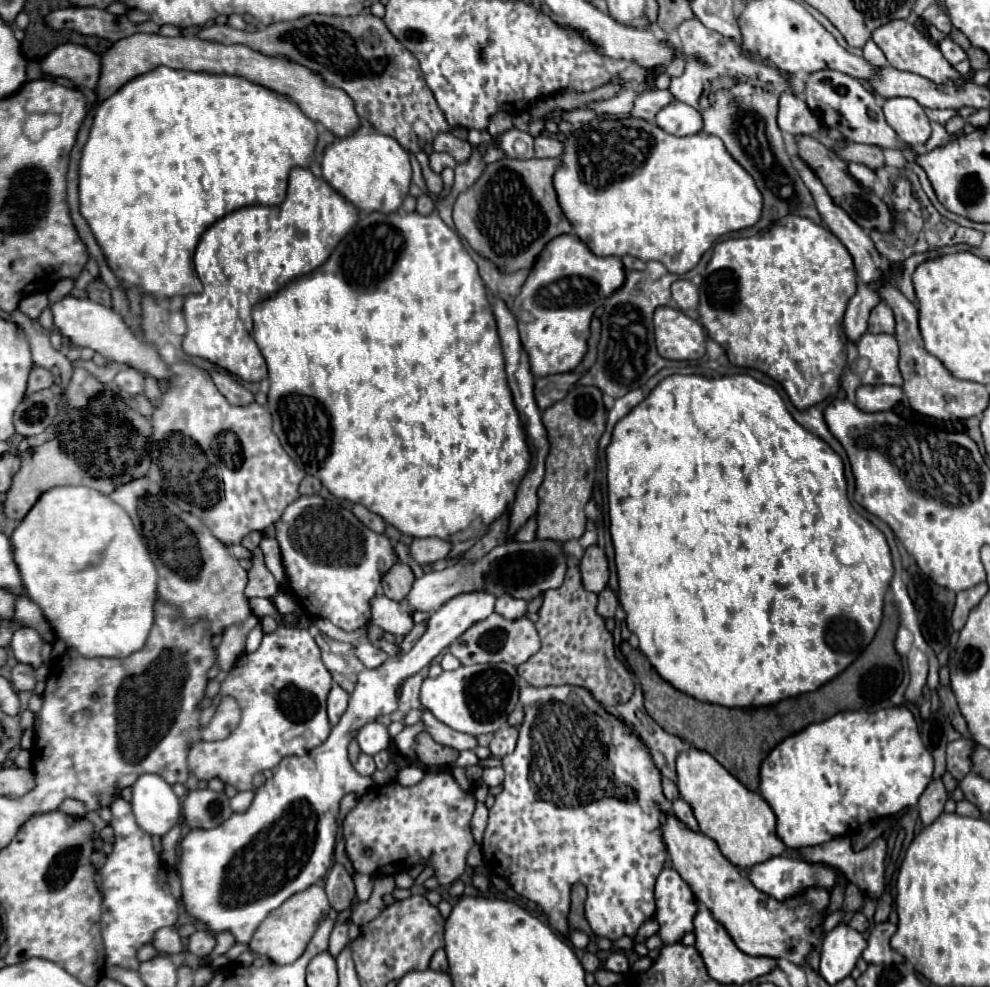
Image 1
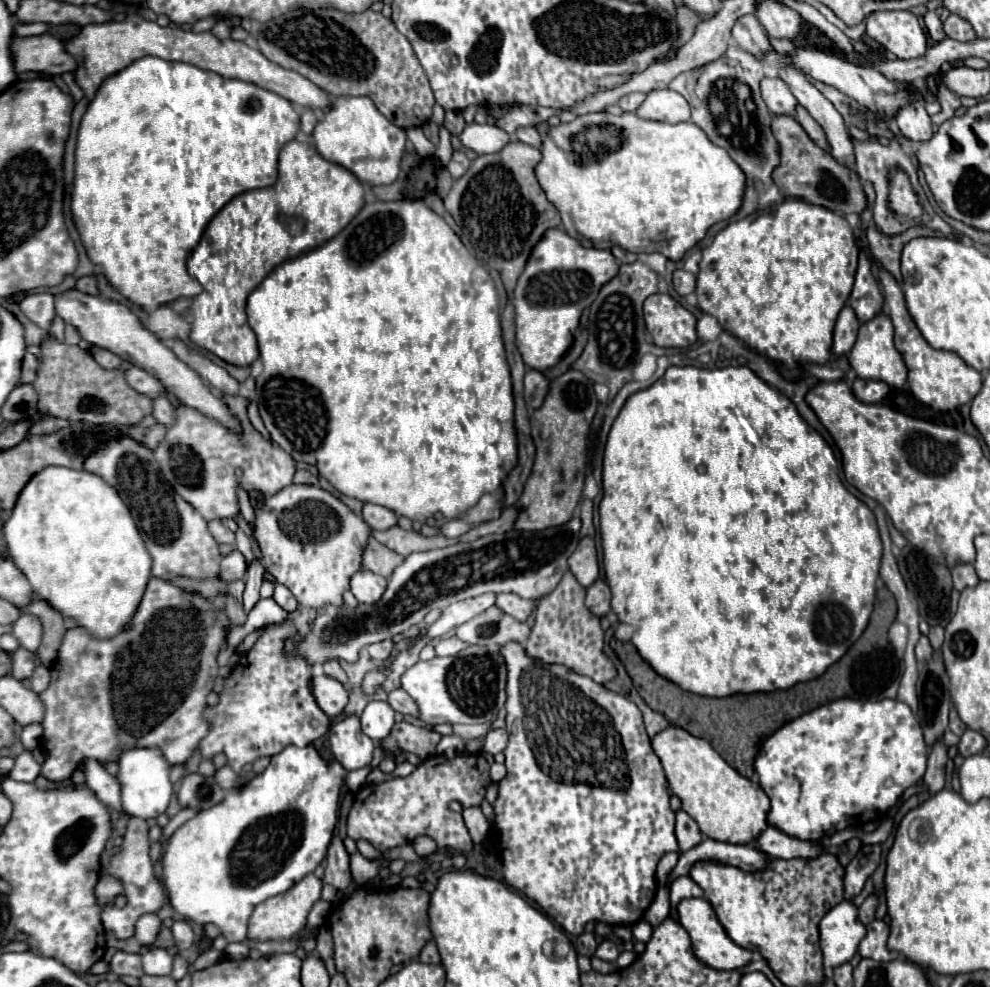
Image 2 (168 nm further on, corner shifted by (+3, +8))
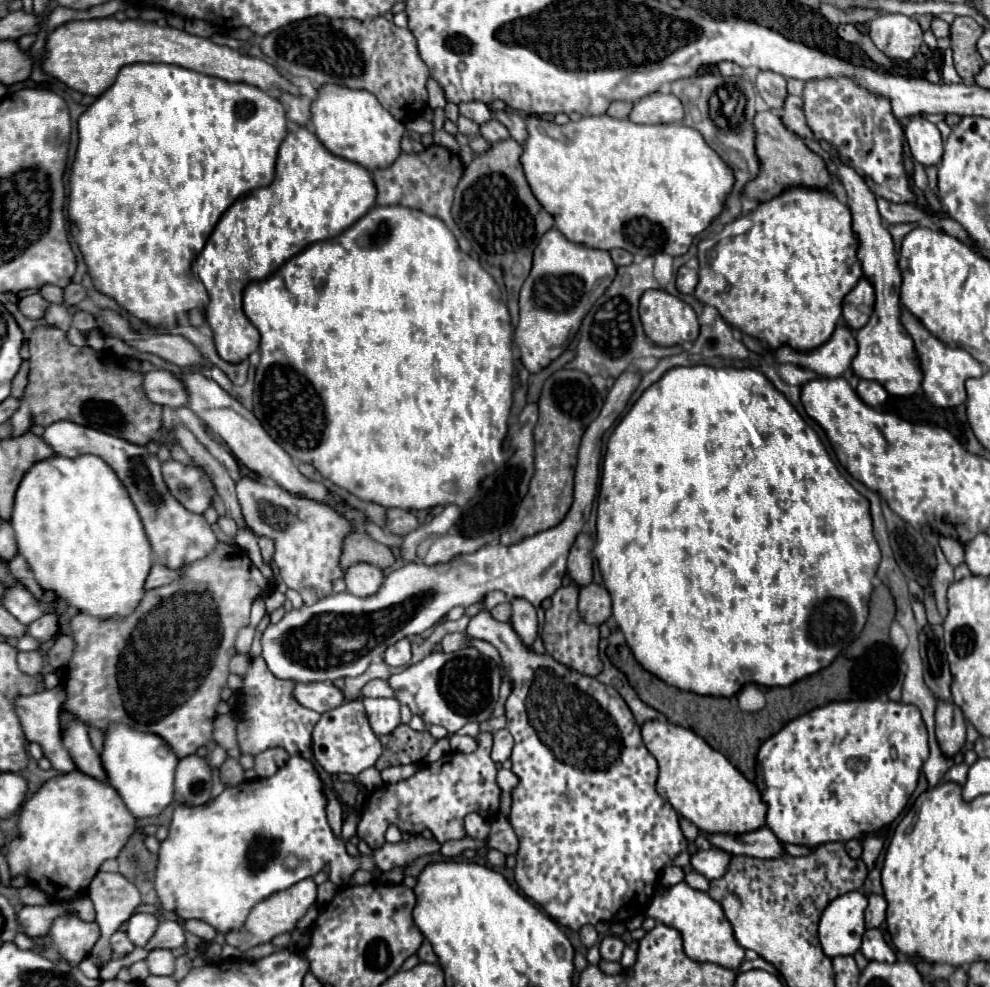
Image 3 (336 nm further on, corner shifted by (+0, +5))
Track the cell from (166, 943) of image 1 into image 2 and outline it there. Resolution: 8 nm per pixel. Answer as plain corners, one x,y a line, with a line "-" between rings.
146,913
146,915
142,915
142,917
136,921
134,937
136,937
136,941
140,941
142,945
150,945
150,943
154,943
160,927
162,927
160,917
154,915
154,913

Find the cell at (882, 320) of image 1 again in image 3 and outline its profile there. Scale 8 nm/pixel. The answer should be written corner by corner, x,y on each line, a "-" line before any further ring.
861,278
857,286
843,300
843,318
851,330
859,330
869,322
875,304
875,290
867,278

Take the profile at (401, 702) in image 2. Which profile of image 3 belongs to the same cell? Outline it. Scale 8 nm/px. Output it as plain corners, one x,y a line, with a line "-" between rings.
371,680
363,688
363,696
367,696
367,698
397,698
397,696
393,696
393,688
389,688
387,680

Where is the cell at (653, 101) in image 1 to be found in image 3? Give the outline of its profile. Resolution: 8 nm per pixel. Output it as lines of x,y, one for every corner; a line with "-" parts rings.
613,102
613,104
609,106
607,114
613,116
613,118
627,118
629,112
631,112
631,108
633,108
631,102

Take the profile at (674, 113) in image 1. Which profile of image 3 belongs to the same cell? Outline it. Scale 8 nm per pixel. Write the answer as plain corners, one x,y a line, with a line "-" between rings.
653,92
645,98
641,98
631,114
631,122
637,124
661,124
661,122
681,122
683,120
683,104
673,94

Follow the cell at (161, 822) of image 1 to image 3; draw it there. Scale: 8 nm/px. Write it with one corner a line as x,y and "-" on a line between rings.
111,724
105,734
101,762
109,776
109,784
119,792
135,818
159,816
173,802
173,776
179,758
163,738
131,730
125,724

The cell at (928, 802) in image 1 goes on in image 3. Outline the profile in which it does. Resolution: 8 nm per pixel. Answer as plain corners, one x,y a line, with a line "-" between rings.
937,702
935,734
939,748
947,758
953,758
965,744
965,718
953,702

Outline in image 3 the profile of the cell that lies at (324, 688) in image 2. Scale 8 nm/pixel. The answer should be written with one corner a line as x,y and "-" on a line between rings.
295,684
295,700
319,714
345,704
345,694
335,684

